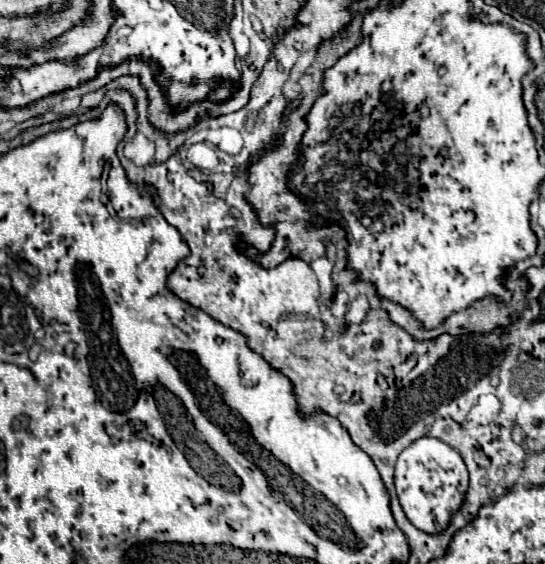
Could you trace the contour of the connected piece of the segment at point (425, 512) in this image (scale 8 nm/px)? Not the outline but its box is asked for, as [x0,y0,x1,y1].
[394,437,468,533]

